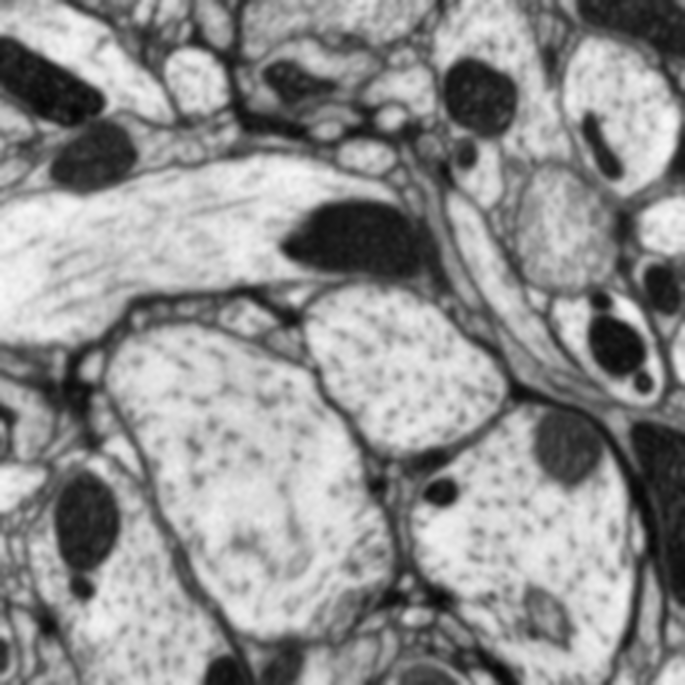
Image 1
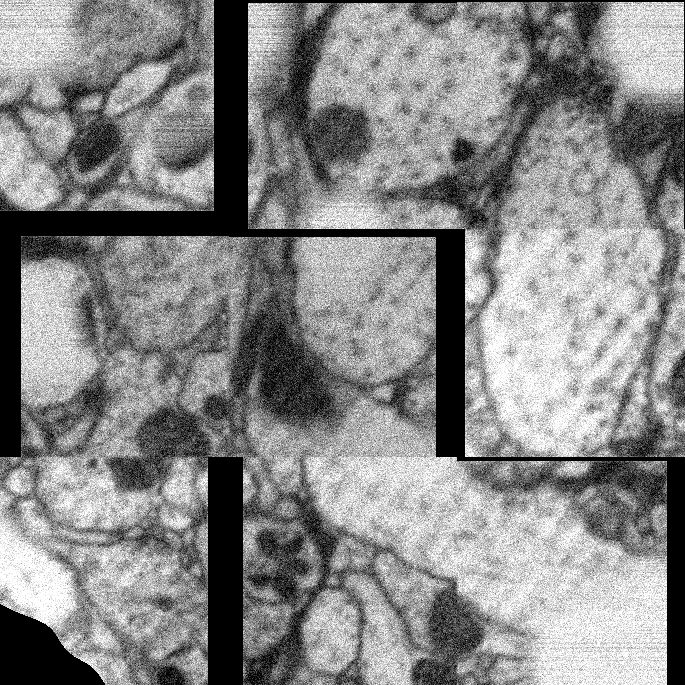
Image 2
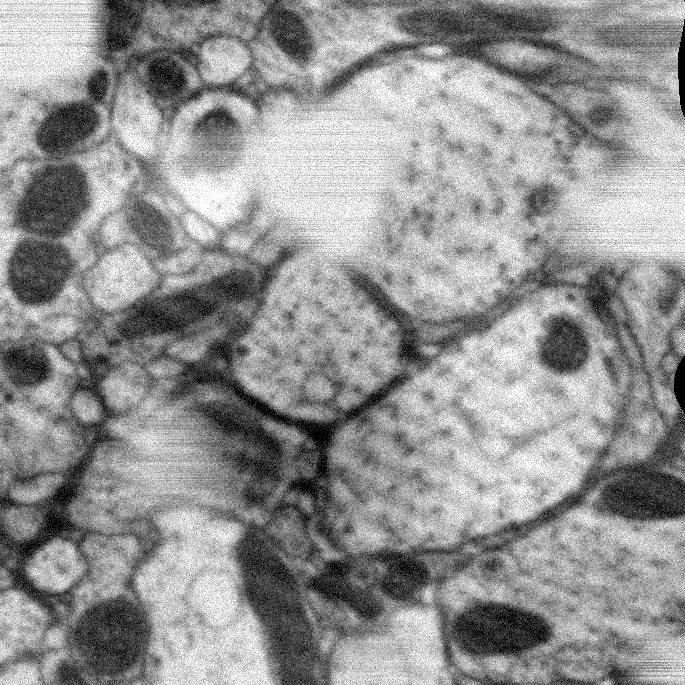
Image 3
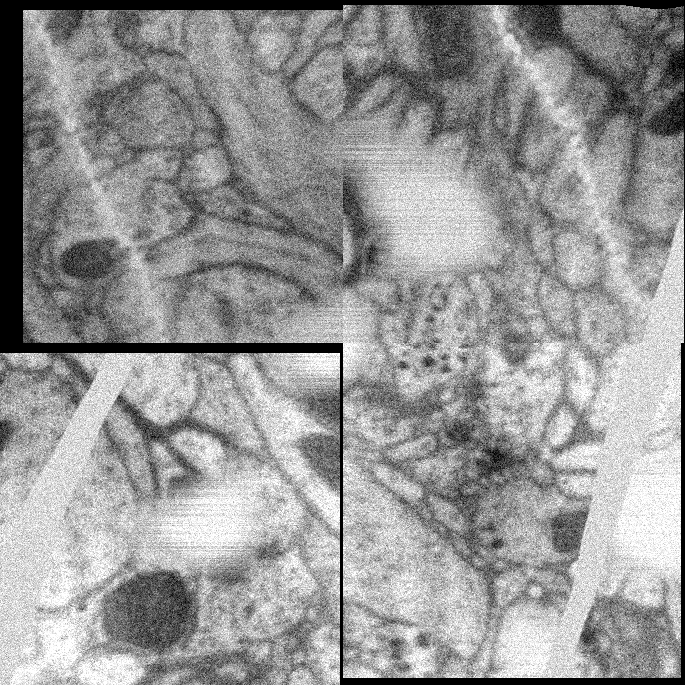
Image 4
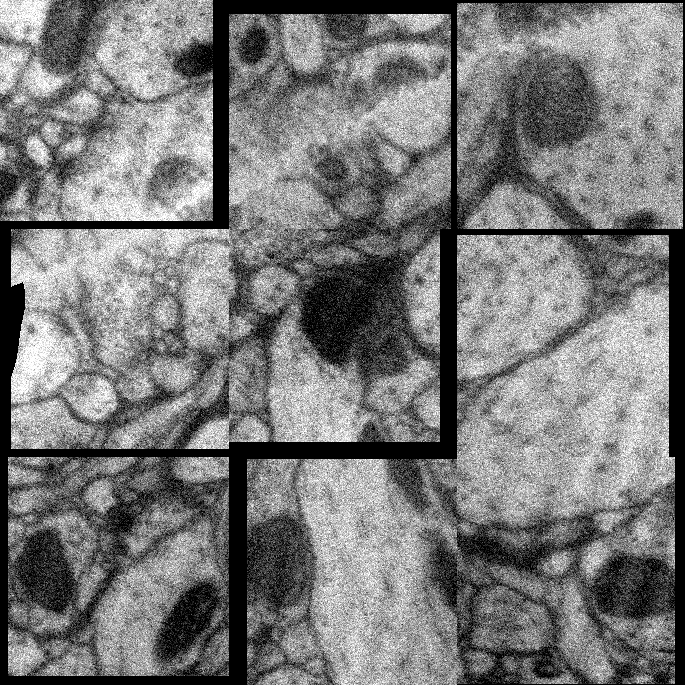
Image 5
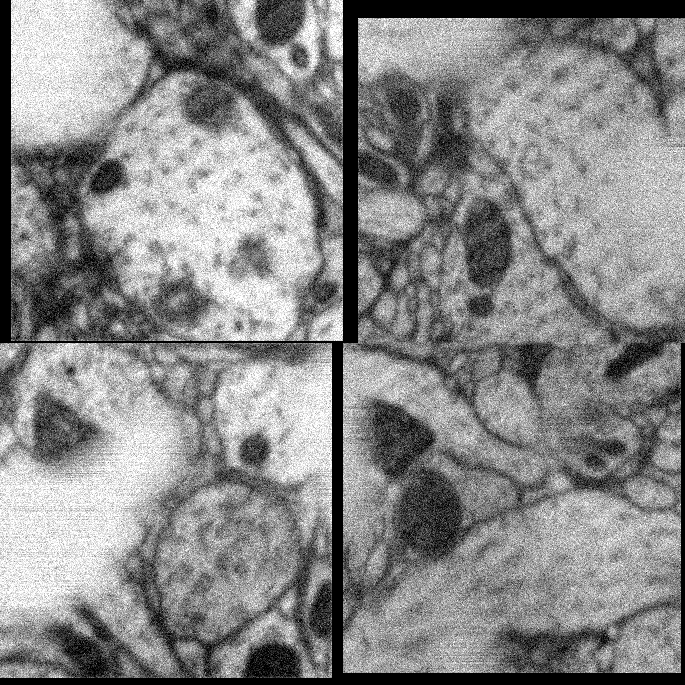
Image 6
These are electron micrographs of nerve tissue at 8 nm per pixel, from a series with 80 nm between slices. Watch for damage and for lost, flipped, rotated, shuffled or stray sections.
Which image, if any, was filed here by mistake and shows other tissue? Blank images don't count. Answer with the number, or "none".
4

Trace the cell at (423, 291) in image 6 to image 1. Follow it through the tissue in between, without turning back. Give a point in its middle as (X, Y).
(29, 628)

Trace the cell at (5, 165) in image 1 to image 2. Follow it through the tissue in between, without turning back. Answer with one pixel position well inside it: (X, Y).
(504, 669)

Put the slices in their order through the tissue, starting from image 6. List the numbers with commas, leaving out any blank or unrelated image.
6, 2, 1, 5, 3

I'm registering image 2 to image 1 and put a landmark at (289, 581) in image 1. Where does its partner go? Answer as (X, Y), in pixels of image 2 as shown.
(598, 178)

